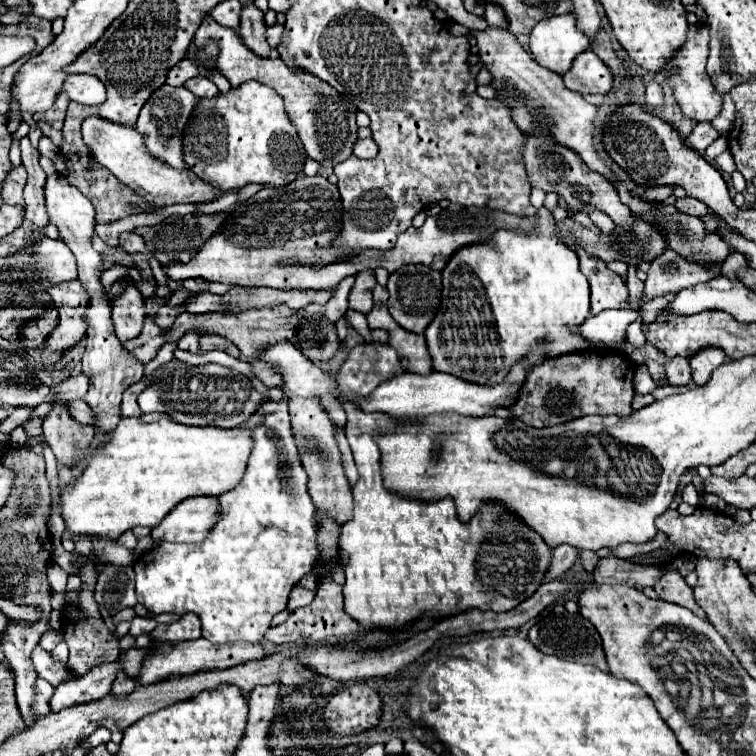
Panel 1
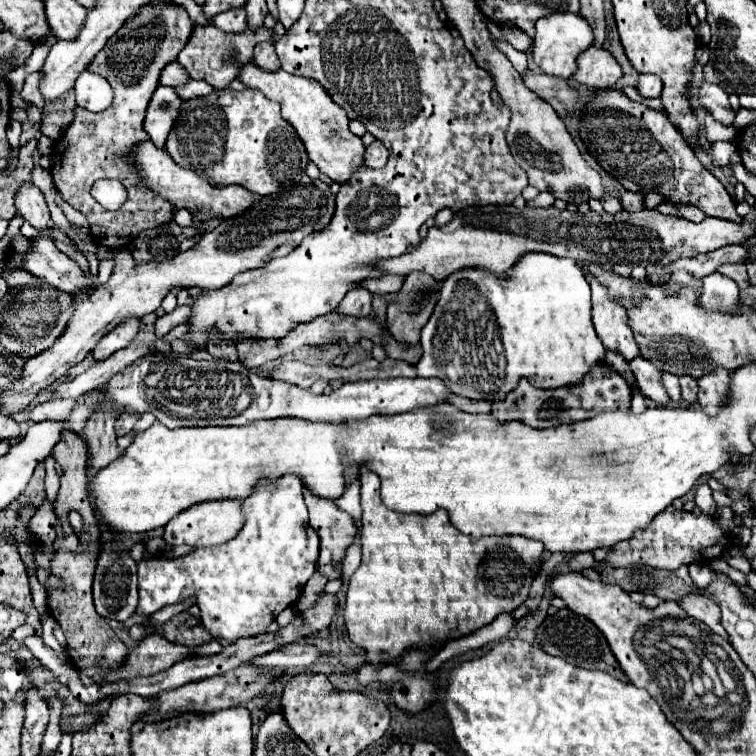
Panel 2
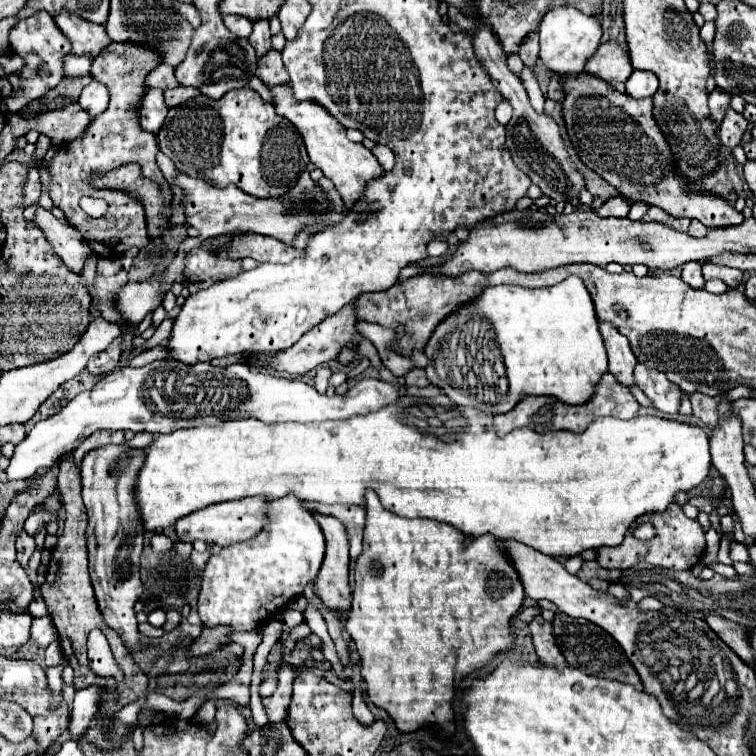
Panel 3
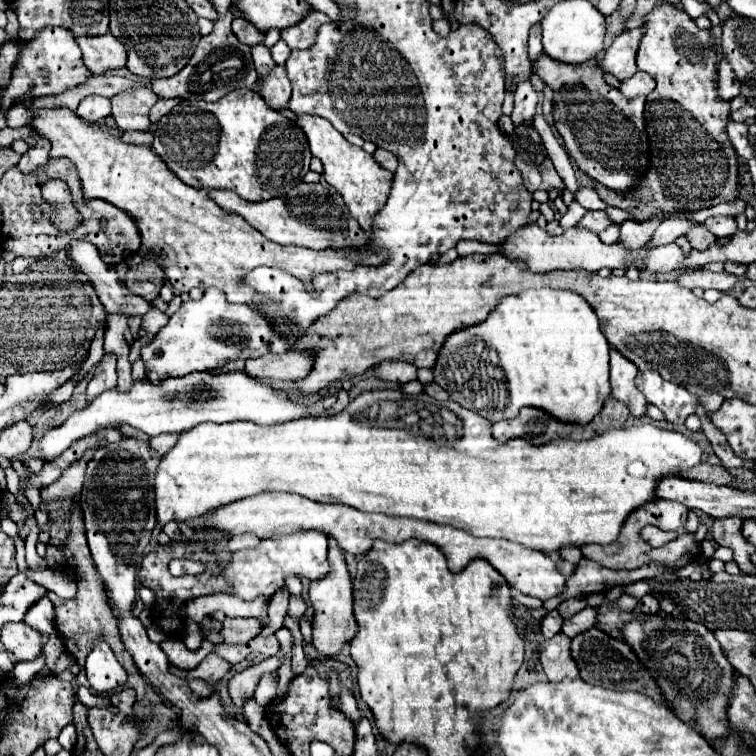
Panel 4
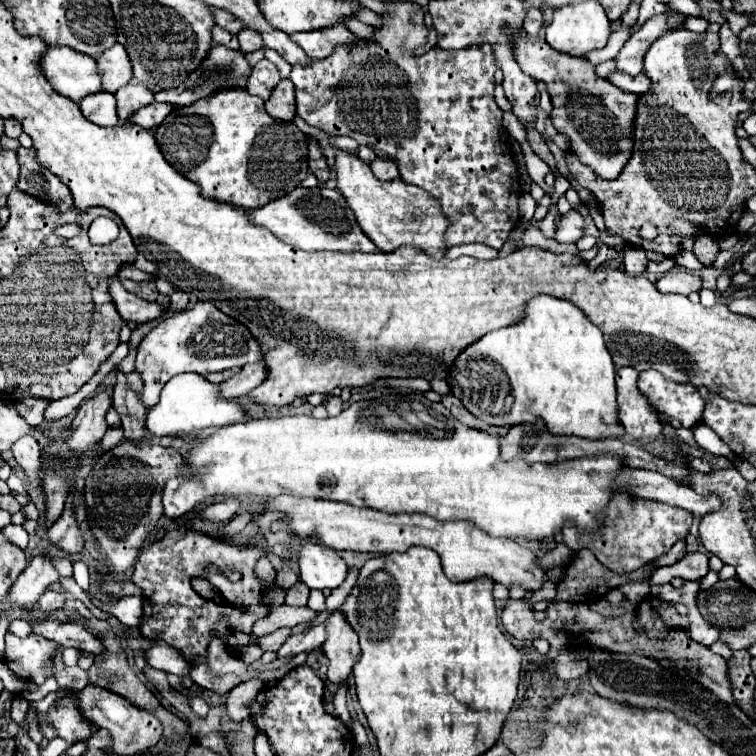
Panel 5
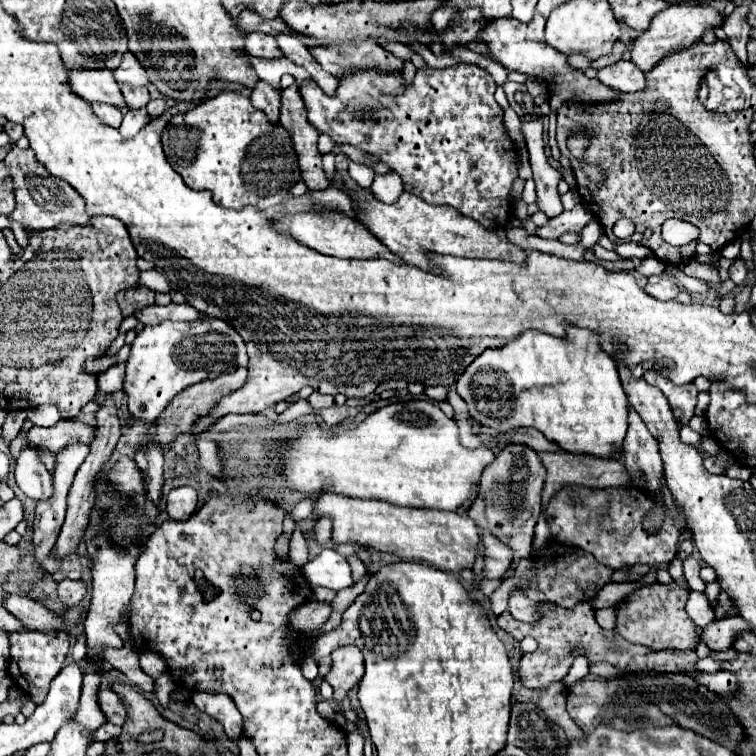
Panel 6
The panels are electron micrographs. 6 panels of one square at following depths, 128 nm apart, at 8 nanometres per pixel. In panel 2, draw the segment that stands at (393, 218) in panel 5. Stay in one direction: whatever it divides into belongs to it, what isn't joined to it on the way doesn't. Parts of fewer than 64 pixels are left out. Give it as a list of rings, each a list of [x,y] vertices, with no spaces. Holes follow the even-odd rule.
[[[254,62],[240,66],[238,80],[244,82],[244,86],[248,86],[248,88],[260,90],[266,98],[280,102],[284,120],[288,120],[294,126],[294,130],[298,132],[300,140],[306,146],[310,162],[314,162],[322,174],[326,174],[334,182],[342,184],[344,180],[348,180],[348,176],[352,174],[354,168],[364,164],[362,162],[364,144],[356,134],[350,132],[348,114],[344,112],[344,108],[340,108],[336,102],[332,102],[328,92],[316,80],[296,78],[296,76],[284,72],[282,68],[276,72],[268,72],[268,70],[262,70],[260,66],[256,66]]]

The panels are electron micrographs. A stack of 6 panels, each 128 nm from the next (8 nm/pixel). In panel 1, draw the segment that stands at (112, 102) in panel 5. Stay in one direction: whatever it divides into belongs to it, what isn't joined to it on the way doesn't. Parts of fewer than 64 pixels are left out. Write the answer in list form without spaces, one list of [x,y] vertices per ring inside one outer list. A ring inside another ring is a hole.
[[[70,74],[62,84],[62,92],[70,100],[86,106],[98,106],[106,100],[104,84],[90,74]]]

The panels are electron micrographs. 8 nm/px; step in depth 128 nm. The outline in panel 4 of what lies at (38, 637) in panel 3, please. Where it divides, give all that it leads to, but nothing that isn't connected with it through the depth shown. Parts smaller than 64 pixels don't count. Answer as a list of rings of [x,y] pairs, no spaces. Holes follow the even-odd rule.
[[[48,598],[38,600],[28,610],[24,622],[28,622],[28,626],[32,626],[42,636],[50,636],[54,632],[54,606],[52,606],[52,602]]]

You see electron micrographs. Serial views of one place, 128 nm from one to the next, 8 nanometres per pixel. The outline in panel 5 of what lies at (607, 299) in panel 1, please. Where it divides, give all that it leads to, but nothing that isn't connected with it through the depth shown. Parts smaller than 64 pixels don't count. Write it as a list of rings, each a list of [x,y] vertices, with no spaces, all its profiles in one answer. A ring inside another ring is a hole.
[[[624,366],[616,368],[616,388],[618,388],[618,418],[624,430],[636,440],[654,440],[662,432],[662,424],[656,420],[658,412],[652,404],[638,392],[636,368]]]

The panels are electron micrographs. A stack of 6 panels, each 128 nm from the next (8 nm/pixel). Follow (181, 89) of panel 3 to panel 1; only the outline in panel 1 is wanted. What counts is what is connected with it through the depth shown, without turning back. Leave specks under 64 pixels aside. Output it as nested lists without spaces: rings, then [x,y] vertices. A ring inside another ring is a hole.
[[[194,76],[184,84],[190,92],[194,92],[200,98],[212,98],[216,94],[220,94],[220,90],[216,88],[216,84],[212,80],[208,80],[206,76]]]

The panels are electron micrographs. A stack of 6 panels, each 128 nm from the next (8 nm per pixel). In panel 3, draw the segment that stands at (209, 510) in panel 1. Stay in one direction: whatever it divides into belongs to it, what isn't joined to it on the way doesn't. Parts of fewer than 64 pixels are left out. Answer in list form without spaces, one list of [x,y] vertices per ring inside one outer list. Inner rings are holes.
[[[252,496],[252,498],[242,498],[242,500],[232,500],[232,502],[218,502],[218,504],[210,504],[198,512],[192,512],[184,518],[180,518],[174,524],[176,536],[182,542],[208,542],[208,544],[216,544],[216,546],[230,546],[242,540],[252,538],[260,526],[264,526],[266,522],[266,500],[264,496]]]

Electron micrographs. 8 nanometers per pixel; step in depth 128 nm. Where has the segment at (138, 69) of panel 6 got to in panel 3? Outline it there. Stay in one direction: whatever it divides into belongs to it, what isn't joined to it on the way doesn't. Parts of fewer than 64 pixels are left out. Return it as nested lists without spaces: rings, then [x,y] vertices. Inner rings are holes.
[[[66,8],[60,10],[54,16],[54,20],[56,20],[56,26],[70,40],[74,54],[92,52],[92,56],[98,56],[100,50],[110,44],[110,38],[108,38],[108,34],[106,34],[102,24],[88,22],[88,20],[68,12]]]

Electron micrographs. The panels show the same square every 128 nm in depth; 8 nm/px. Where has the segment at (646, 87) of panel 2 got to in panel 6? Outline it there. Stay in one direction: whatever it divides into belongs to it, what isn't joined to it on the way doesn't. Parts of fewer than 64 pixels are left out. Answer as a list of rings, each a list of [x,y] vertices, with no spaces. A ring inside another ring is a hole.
[[[618,60],[602,70],[598,70],[598,80],[620,92],[640,92],[646,88],[644,74],[628,60]]]

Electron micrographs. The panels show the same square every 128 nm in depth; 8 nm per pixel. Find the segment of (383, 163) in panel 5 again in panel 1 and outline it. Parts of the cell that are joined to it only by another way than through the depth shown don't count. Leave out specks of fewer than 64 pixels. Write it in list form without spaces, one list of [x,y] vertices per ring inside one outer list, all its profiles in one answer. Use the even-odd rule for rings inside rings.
[[[372,138],[358,140],[358,142],[354,144],[354,154],[356,154],[358,158],[374,158],[376,152],[378,152],[378,148],[376,148],[376,142],[374,142]]]

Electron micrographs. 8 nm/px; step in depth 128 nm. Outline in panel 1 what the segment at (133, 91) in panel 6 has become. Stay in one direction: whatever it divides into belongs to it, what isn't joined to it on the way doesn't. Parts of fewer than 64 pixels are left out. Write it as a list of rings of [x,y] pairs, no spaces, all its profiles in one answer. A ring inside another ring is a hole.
[[[164,84],[160,86],[156,92],[152,92],[152,96],[146,100],[146,104],[142,106],[140,110],[140,116],[138,116],[138,122],[136,122],[136,130],[144,136],[144,144],[148,148],[148,152],[158,158],[160,162],[180,170],[180,172],[190,172],[192,170],[188,168],[188,164],[184,162],[184,152],[182,152],[182,138],[184,138],[184,128],[186,128],[186,122],[194,110],[194,106],[198,104],[198,96],[192,94],[188,88],[180,86],[180,88],[174,88],[170,84]]]

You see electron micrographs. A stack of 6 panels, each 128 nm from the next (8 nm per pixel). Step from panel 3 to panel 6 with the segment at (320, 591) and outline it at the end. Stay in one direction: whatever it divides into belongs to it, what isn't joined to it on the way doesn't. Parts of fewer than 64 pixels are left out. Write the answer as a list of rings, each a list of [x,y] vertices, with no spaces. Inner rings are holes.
[[[340,646],[332,652],[332,668],[324,676],[324,680],[332,684],[334,700],[340,704],[346,698],[348,690],[360,682],[362,674],[364,674],[364,660],[360,648]]]

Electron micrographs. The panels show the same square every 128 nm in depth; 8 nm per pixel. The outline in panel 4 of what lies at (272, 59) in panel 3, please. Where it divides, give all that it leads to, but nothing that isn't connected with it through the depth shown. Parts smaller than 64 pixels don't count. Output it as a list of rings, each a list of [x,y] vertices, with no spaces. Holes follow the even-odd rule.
[[[276,64],[264,78],[258,80],[260,84],[260,96],[270,104],[270,108],[280,110],[288,106],[290,94],[292,94],[292,84],[286,76],[286,68]]]

